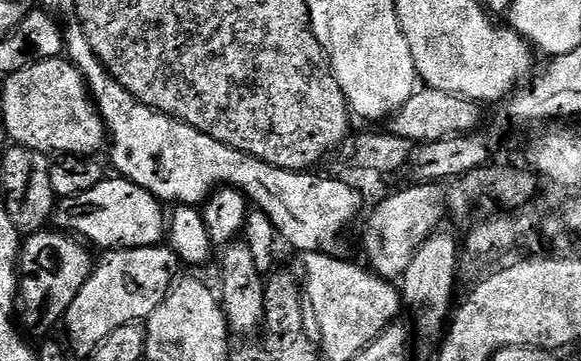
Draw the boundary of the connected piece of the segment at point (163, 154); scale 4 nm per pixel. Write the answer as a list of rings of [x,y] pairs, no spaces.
[[[82,29],[68,33],[65,38],[65,54],[80,70],[83,71],[89,89],[96,98],[99,113],[109,131],[109,150],[111,146],[111,162],[115,165],[114,173],[120,178],[127,178],[145,188],[156,198],[169,204],[202,207],[216,190],[223,187],[234,187],[245,194],[260,211],[267,213],[275,229],[279,231],[282,241],[296,246],[299,252],[327,252],[331,245],[350,228],[363,206],[363,198],[347,182],[339,178],[322,178],[319,172],[286,170],[280,166],[271,166],[252,154],[236,150],[230,142],[222,137],[214,138],[214,133],[199,130],[196,126],[170,114],[162,114],[159,110],[145,105],[133,97],[115,78],[111,77],[106,66],[95,57],[91,42]]]

